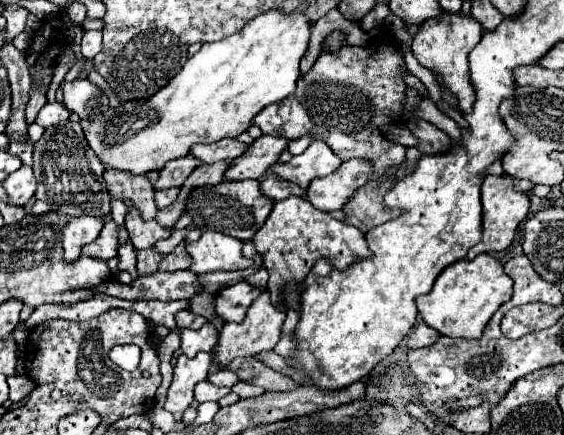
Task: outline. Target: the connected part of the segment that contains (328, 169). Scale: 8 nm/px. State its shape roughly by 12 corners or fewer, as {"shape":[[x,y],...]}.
{"shape":[[318,139],[288,163],[266,173],[306,189],[314,177],[330,175],[342,161]]}

